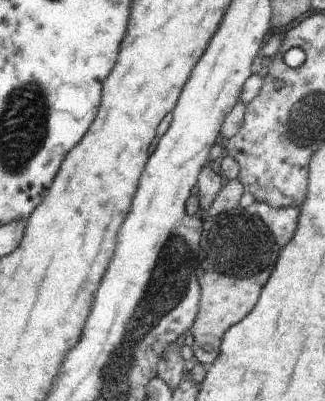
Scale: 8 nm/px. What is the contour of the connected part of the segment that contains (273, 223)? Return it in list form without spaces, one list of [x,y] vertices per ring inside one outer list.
[[[254,202],[245,209],[250,215],[259,217],[276,237],[276,243],[280,247],[288,245],[299,218],[299,210],[296,208],[271,208],[267,203]]]

